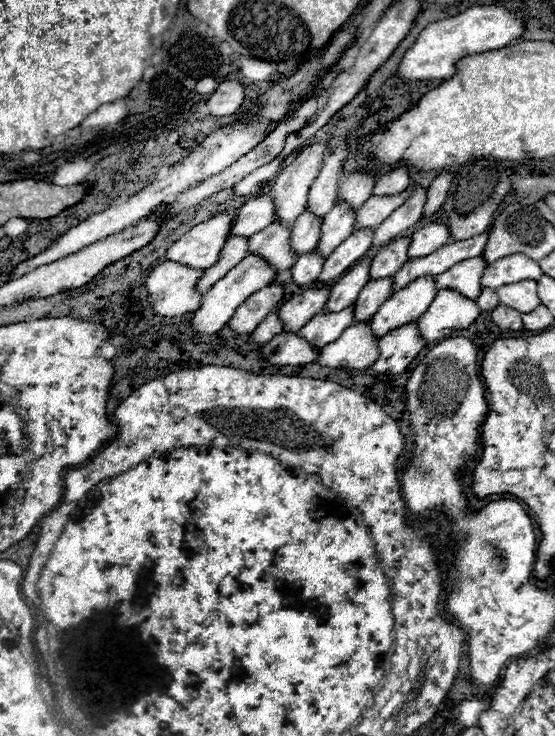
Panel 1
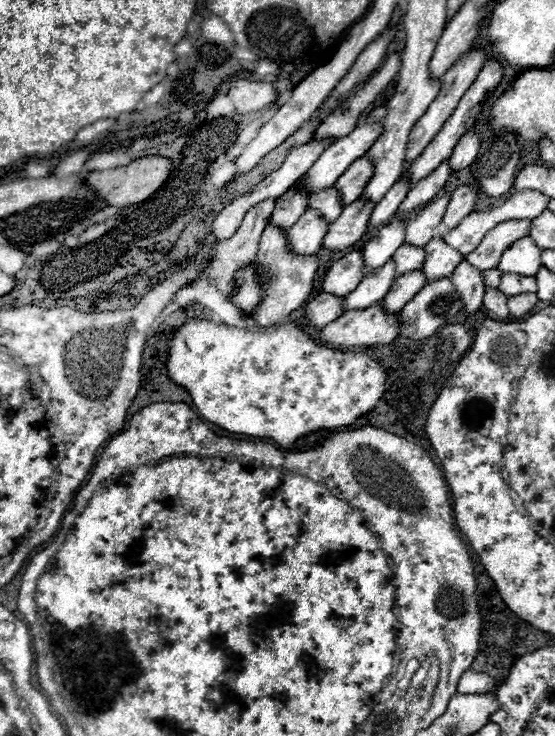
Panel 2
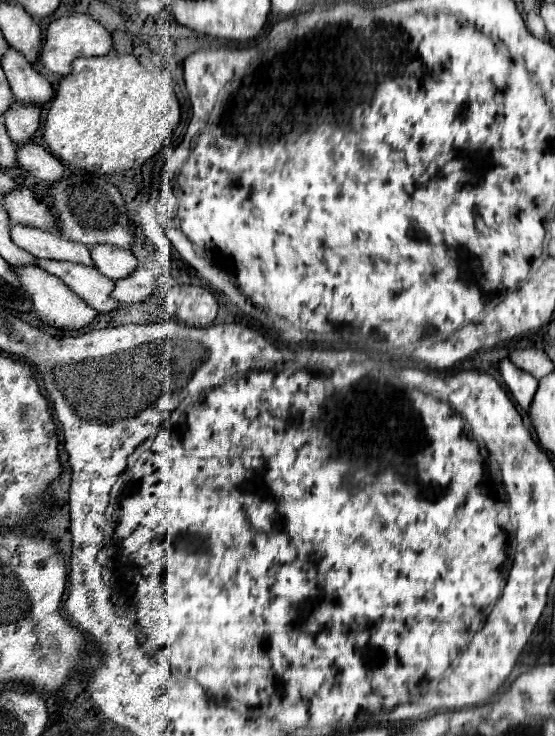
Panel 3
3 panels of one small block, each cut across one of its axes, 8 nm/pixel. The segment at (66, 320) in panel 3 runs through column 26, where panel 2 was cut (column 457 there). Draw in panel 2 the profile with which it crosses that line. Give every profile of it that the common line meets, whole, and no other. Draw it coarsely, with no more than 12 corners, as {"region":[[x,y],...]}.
{"region":[[458,264],[452,284],[464,310],[482,306],[484,280],[470,264]]}

